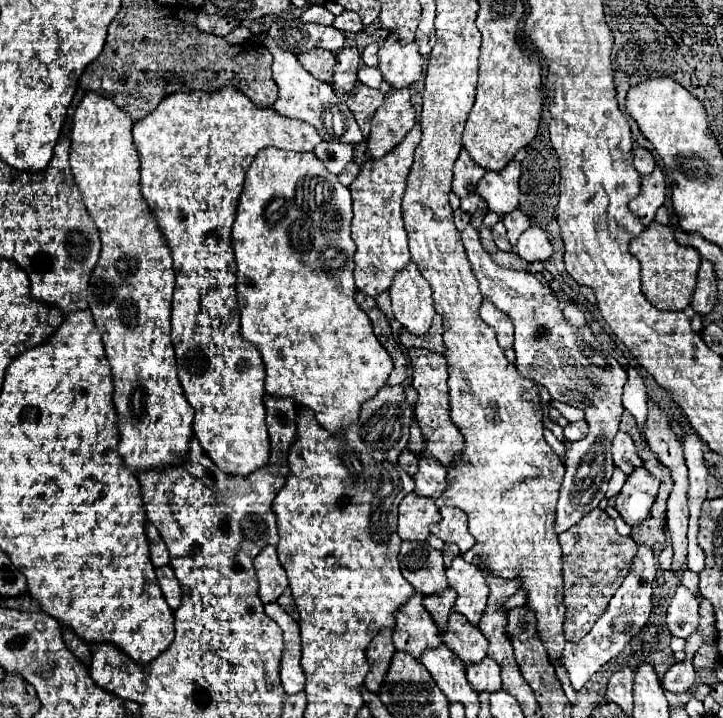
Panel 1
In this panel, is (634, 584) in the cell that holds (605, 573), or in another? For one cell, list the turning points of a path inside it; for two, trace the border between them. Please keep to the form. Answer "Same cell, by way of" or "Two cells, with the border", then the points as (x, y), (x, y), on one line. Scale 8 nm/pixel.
Two cells, with the border (603, 615), (609, 606), (609, 601), (611, 601), (613, 595), (615, 595), (621, 583), (629, 574), (633, 557), (635, 557), (638, 551), (638, 545)

